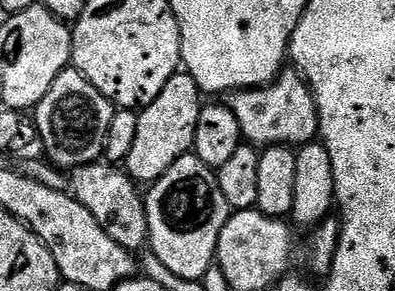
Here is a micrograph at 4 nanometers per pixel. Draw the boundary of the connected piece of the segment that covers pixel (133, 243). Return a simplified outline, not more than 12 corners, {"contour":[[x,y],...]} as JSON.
{"contour":[[117,164],[68,175],[74,198],[130,252],[149,241],[145,199]]}

